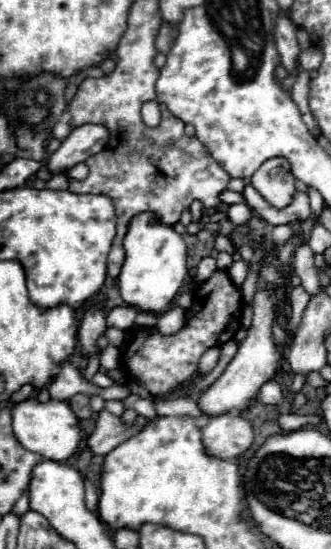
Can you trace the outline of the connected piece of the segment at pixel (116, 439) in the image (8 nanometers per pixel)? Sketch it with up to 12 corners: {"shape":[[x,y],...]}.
{"shape":[[101,410],[87,444],[105,456],[113,446],[141,432],[151,418],[133,424]]}

